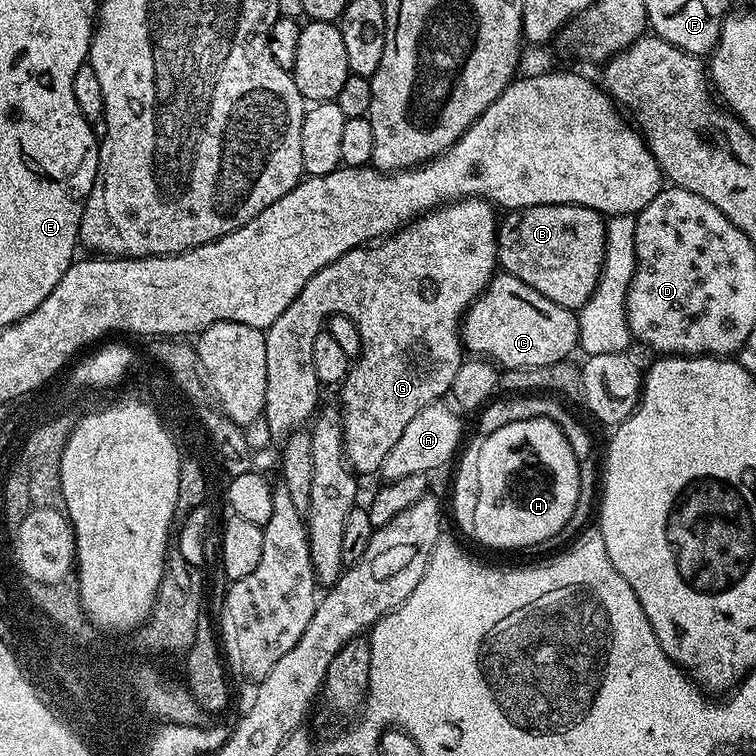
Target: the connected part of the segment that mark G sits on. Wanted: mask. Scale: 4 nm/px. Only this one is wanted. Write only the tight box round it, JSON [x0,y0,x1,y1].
[263,198,498,473]

